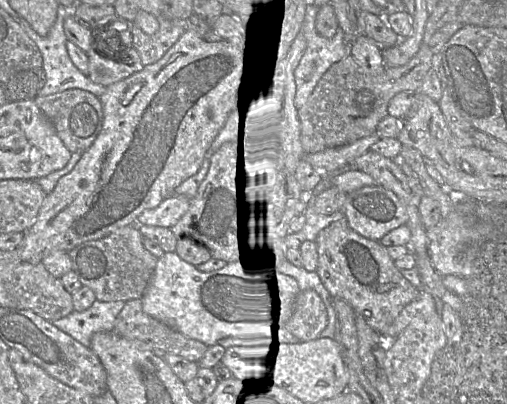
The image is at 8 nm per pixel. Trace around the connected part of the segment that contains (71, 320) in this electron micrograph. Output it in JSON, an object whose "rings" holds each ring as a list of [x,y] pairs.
{"rings":[[[95,300],[87,310],[82,312],[74,310],[69,315],[58,320],[51,321],[51,323],[82,345],[90,348],[91,338],[94,333],[114,331],[117,316],[123,309],[125,303],[126,302],[124,301],[102,302]]]}

